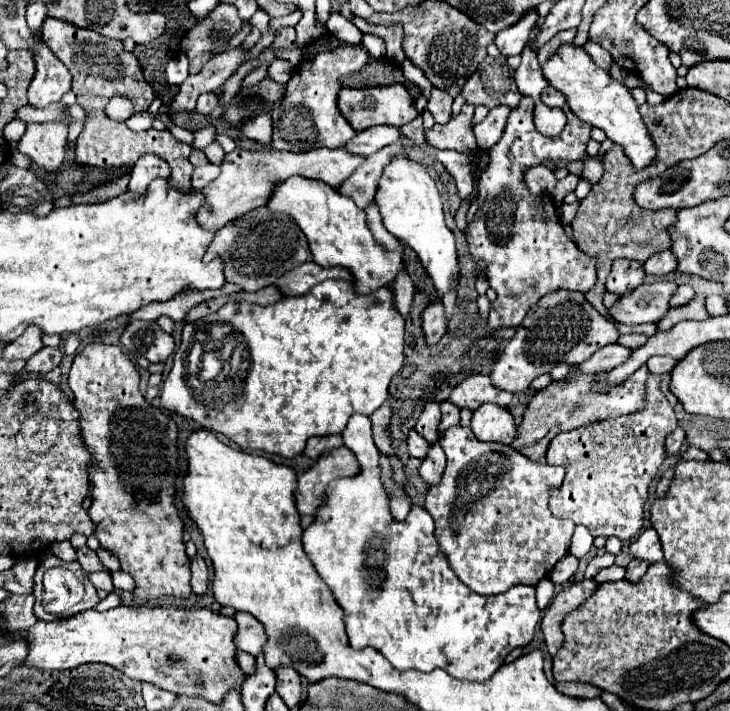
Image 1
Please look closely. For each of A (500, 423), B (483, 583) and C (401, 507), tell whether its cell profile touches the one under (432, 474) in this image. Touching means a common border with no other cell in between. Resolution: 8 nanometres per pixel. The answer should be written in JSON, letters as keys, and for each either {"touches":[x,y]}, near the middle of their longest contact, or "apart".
{"A":"apart","B":{"touches":[445,463]},"C":"apart"}

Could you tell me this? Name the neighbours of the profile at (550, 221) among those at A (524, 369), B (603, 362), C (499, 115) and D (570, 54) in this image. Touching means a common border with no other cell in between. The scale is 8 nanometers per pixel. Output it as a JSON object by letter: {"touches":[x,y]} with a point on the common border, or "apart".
{"A":{"touches":[546,295]},"B":"apart","C":{"touches":[503,130]},"D":{"touches":[568,107]}}

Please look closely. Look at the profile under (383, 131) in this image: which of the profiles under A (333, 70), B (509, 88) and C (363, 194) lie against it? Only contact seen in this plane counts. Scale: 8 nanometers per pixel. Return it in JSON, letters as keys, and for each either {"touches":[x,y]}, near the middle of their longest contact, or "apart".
{"A":{"touches":[350,139]},"B":"apart","C":{"touches":[382,148]}}

